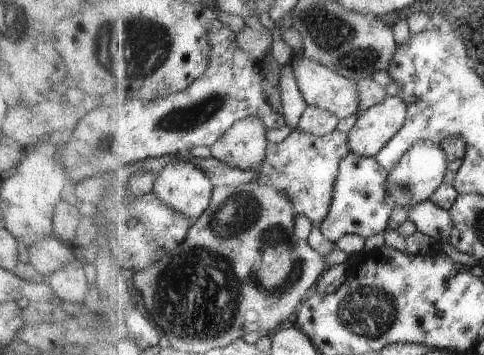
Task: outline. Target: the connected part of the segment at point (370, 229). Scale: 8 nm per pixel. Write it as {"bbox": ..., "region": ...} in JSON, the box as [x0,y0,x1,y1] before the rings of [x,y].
{"bbox":[320,151,397,243],"region":[[[351,151],[342,160],[330,213],[320,226],[322,234],[329,241],[336,243],[346,234],[369,238],[388,230],[391,215],[397,206],[385,184],[389,173],[375,157],[362,157]]]}

